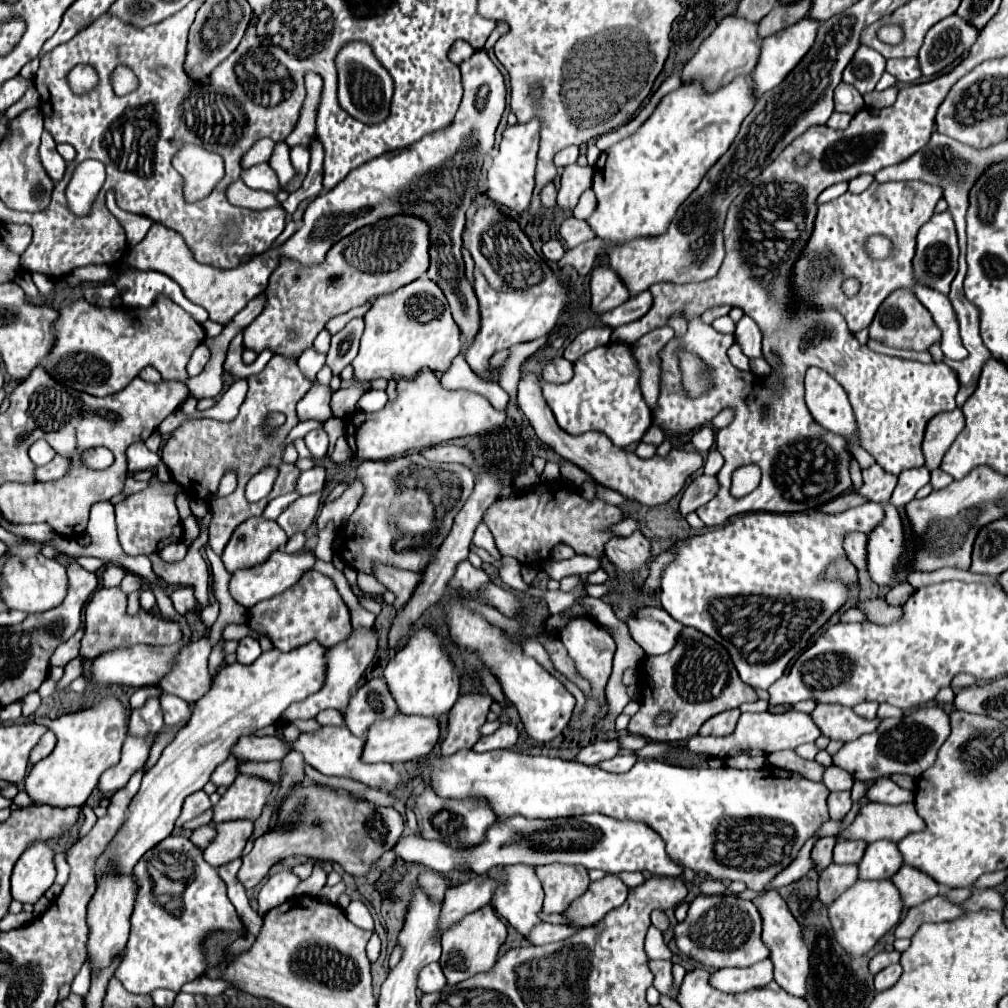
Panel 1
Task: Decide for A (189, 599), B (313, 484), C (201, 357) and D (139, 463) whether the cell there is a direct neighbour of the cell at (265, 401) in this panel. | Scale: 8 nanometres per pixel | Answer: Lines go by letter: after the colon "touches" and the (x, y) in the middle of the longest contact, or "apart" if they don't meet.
A: apart
B: touches (297, 480)
C: apart
D: touches (166, 466)

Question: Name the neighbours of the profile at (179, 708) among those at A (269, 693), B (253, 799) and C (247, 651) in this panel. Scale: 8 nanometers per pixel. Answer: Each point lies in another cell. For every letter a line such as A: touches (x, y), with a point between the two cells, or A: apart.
A: touches (189, 719)
B: apart
C: apart

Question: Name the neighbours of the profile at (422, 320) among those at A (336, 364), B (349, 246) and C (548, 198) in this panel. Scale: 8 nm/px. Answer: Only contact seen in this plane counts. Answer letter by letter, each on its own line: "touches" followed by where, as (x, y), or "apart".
A: touches (364, 325)
B: touches (398, 288)
C: apart

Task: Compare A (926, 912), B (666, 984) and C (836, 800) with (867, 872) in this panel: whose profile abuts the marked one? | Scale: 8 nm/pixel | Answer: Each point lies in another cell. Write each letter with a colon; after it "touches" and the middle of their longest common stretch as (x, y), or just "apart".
A: apart
B: apart
C: apart

